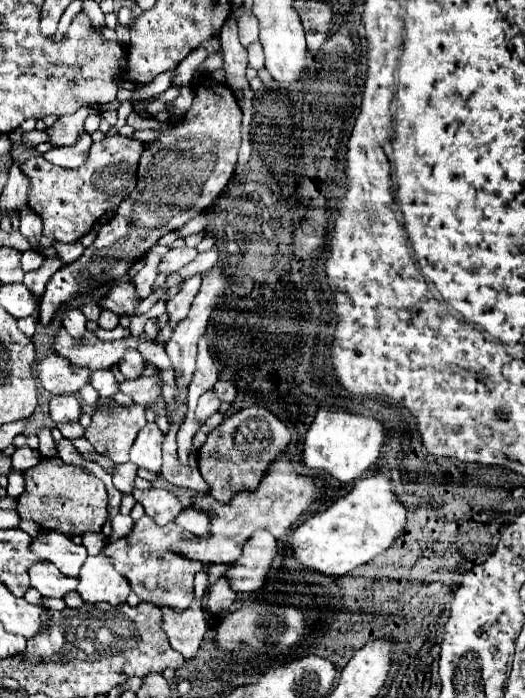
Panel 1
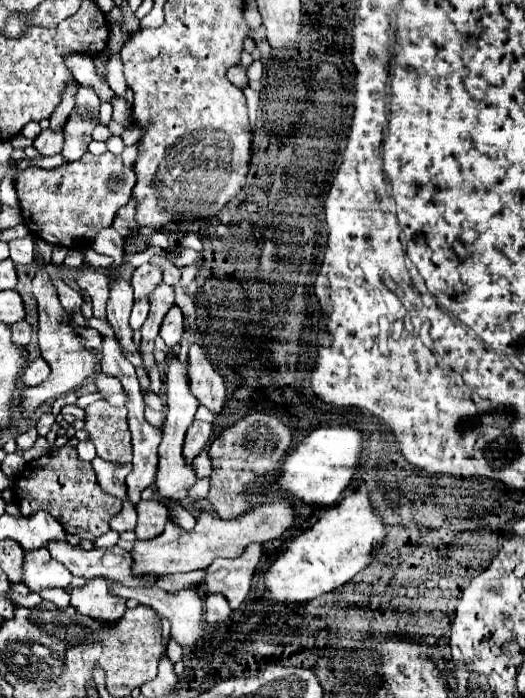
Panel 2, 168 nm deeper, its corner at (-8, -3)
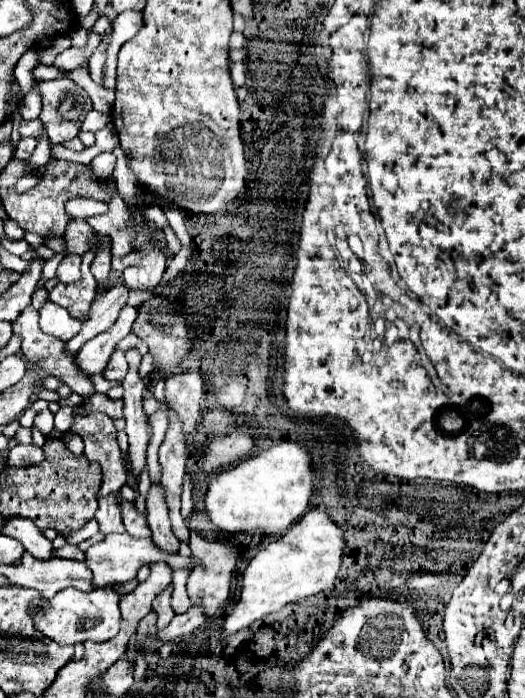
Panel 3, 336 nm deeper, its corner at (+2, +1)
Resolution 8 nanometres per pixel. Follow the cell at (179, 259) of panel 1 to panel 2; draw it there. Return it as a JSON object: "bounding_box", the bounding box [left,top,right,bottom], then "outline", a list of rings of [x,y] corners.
{"bounding_box":[131,264,161,302],"outline":[[[143,264],[143,266],[135,268],[133,278],[131,278],[131,288],[133,288],[135,302],[139,298],[147,298],[159,282],[161,282],[161,270],[157,266]]]}

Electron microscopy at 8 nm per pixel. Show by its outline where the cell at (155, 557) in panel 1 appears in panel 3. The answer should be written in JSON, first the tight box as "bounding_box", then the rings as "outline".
{"bounding_box":[1,518,55,560],"outline":[[[13,518],[13,520],[9,520],[3,526],[1,534],[17,538],[23,544],[23,548],[29,554],[33,554],[35,558],[41,558],[41,560],[55,558],[53,542],[49,538],[45,538],[43,532],[29,518]]]}

